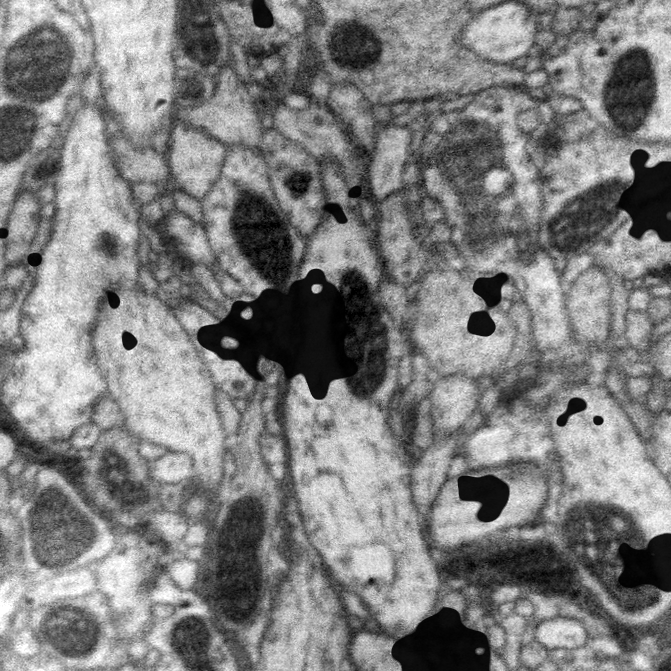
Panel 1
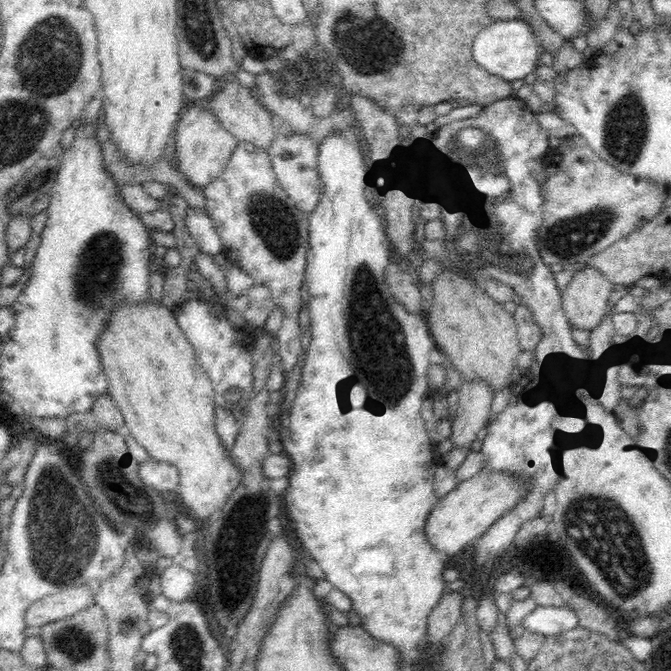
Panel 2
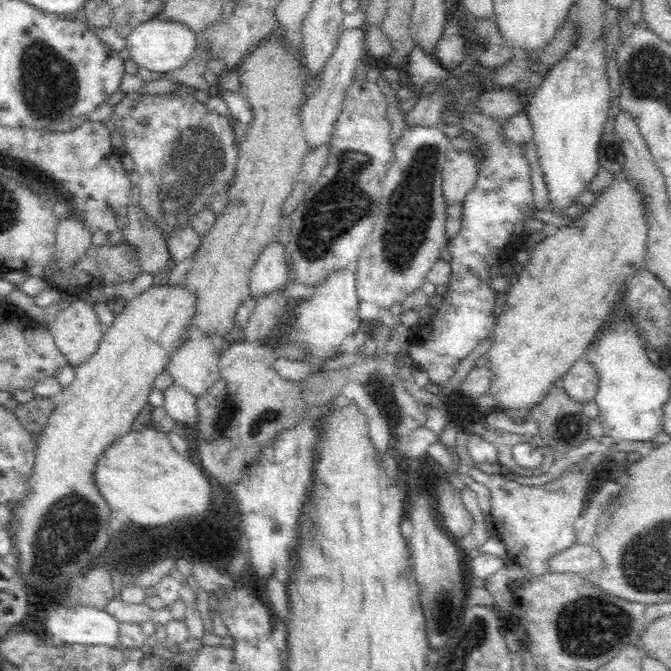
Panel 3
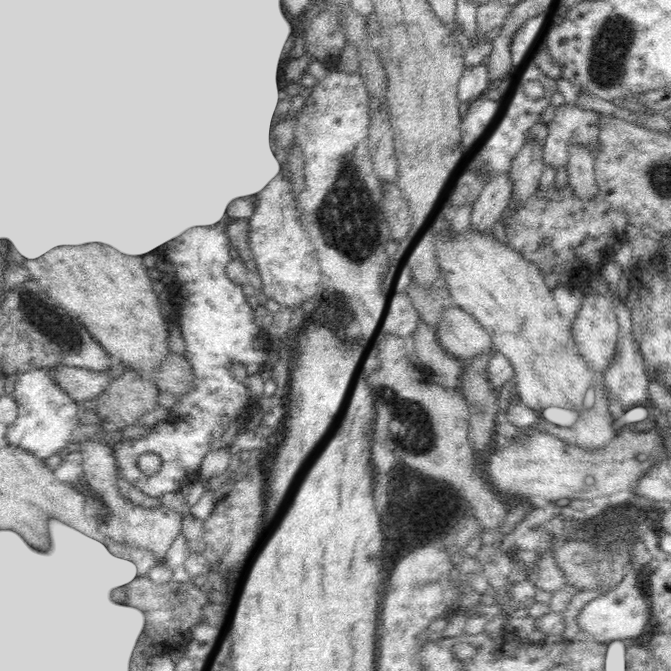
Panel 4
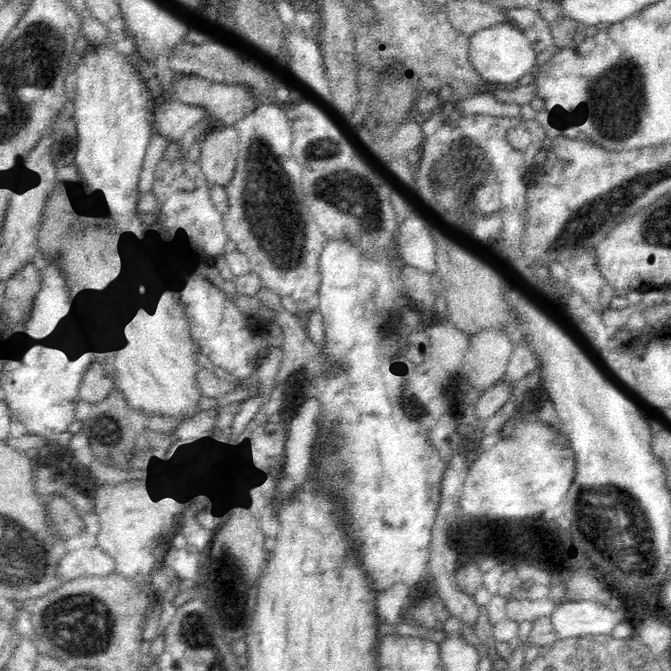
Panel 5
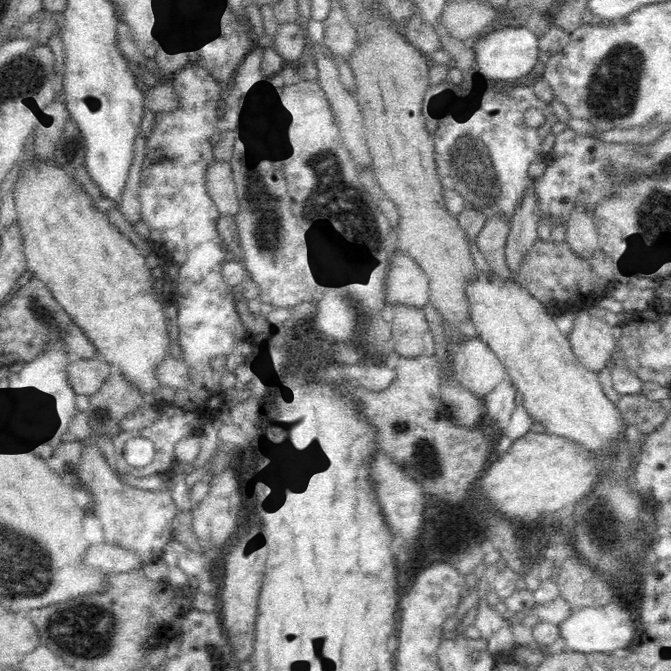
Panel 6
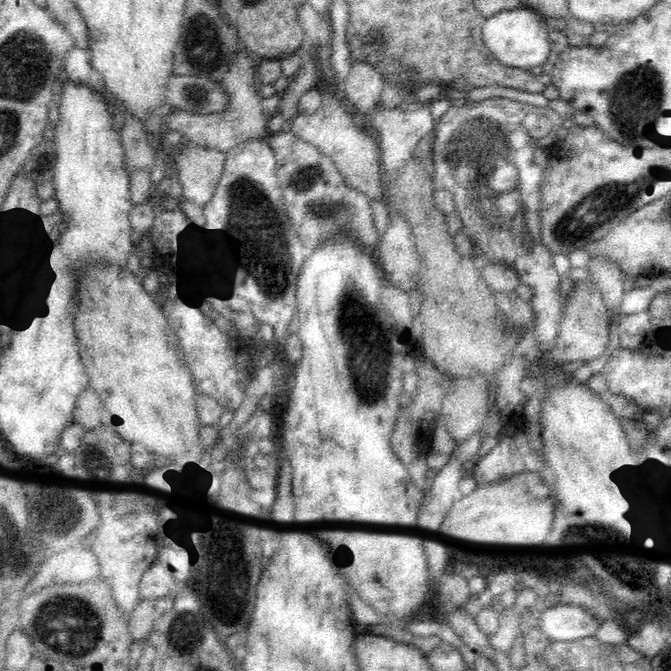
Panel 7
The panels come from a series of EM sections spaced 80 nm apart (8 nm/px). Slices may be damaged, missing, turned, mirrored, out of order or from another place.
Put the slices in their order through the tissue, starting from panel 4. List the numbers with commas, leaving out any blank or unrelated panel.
4, 6, 3, 5, 7, 1, 2

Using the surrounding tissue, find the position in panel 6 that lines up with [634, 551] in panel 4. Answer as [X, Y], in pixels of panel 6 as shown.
[626, 553]

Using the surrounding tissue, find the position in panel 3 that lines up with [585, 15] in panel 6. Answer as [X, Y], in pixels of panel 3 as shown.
[79, 7]

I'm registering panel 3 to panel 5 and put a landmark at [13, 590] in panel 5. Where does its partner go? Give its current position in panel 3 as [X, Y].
[659, 593]

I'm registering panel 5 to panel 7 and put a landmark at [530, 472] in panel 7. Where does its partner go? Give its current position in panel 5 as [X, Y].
[544, 435]

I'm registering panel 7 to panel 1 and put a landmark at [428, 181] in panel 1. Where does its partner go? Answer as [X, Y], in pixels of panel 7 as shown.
[436, 175]

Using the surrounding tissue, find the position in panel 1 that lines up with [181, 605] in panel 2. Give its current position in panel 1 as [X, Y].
[183, 598]

